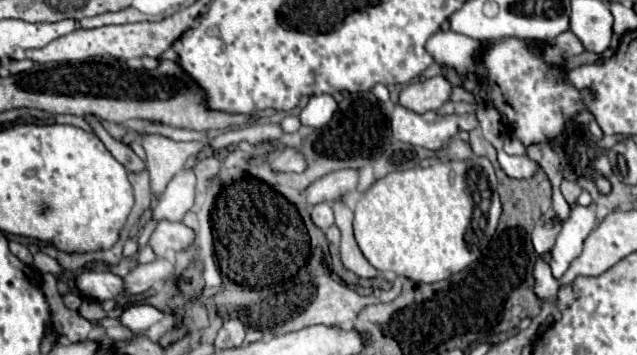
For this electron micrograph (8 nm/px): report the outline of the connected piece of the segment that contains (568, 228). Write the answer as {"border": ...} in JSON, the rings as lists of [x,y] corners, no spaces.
{"border":[[[578,204],[572,206],[572,214],[568,220],[564,220],[562,230],[550,248],[550,270],[556,280],[560,280],[566,270],[570,268],[572,260],[580,256],[584,240],[590,236],[590,232],[596,228],[596,204],[582,208]]]}

